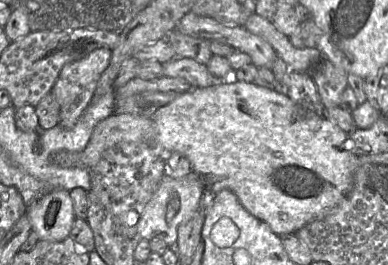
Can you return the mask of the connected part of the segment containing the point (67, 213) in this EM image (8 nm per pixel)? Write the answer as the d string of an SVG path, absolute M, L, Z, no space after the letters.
M53 190L31 203L26 214L40 240L62 241L70 236L75 213L69 191Z

